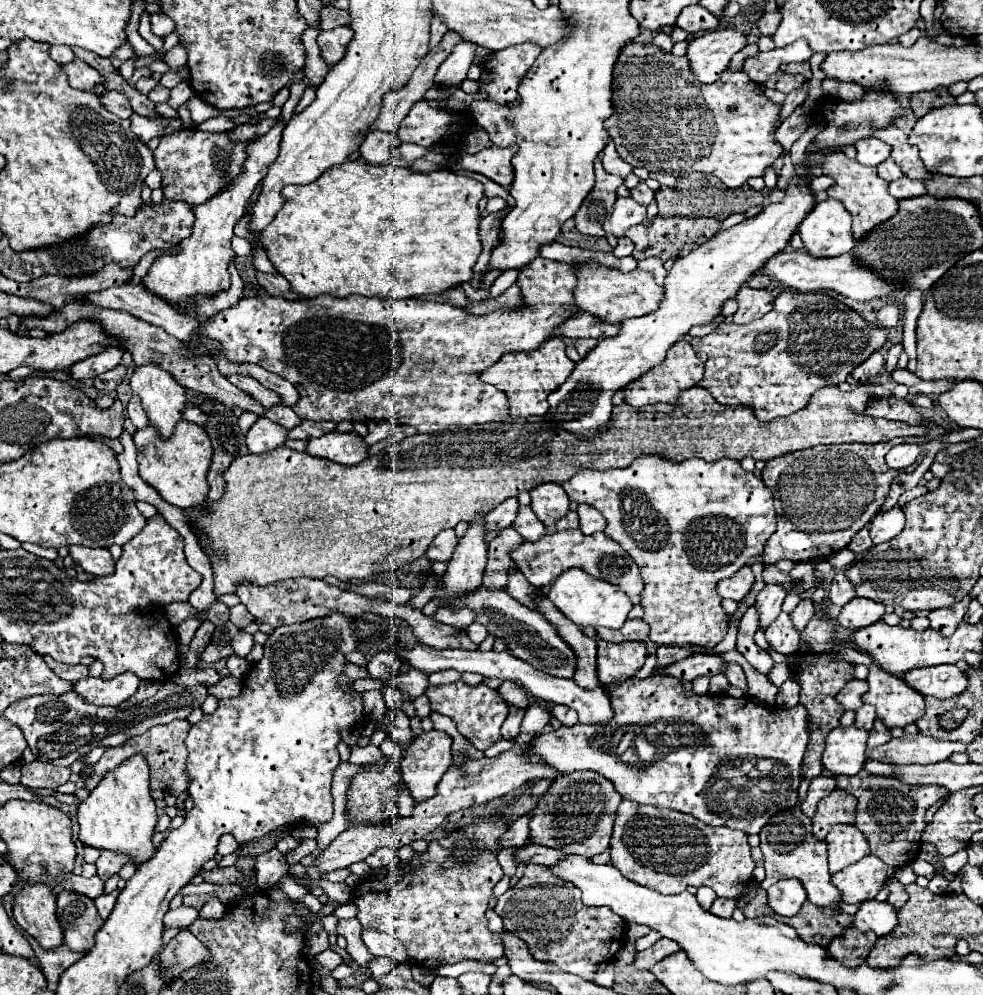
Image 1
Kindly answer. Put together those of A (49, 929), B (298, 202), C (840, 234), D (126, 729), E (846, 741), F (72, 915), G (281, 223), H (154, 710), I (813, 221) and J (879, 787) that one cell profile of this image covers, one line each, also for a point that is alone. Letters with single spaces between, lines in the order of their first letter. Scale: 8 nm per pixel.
A
B G
C I
D H
E
F
J

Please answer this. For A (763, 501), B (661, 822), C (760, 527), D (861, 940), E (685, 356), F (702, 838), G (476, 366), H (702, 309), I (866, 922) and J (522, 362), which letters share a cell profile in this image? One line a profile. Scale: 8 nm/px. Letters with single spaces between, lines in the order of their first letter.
A C
B F
D
E
G
H
I
J

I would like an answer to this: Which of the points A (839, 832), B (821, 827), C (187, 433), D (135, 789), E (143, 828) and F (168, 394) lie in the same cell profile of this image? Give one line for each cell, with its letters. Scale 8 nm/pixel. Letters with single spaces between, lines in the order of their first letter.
A
B
C
D E
F

